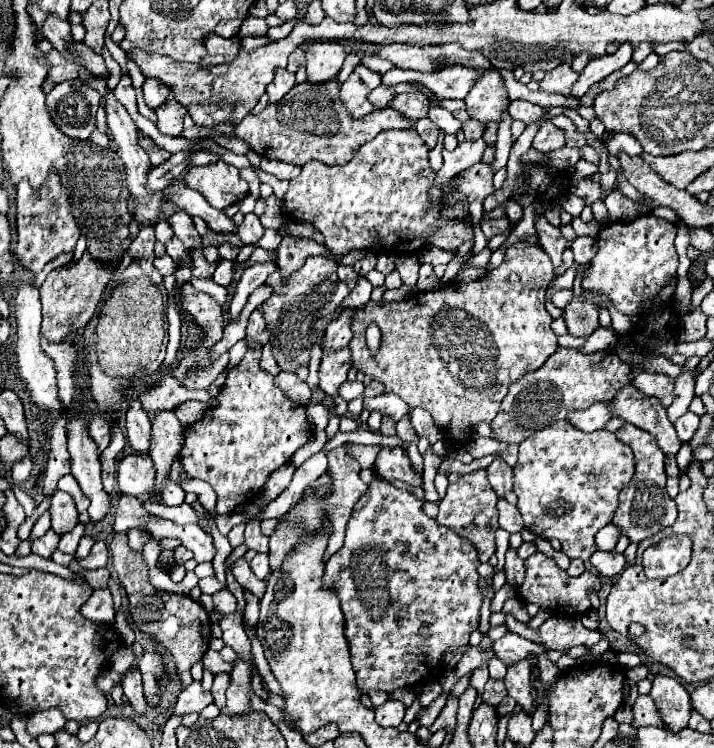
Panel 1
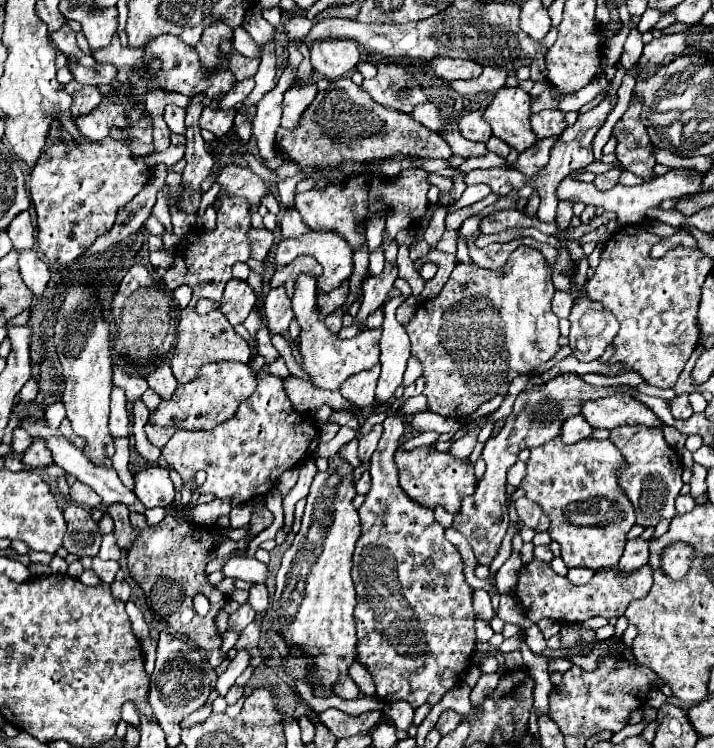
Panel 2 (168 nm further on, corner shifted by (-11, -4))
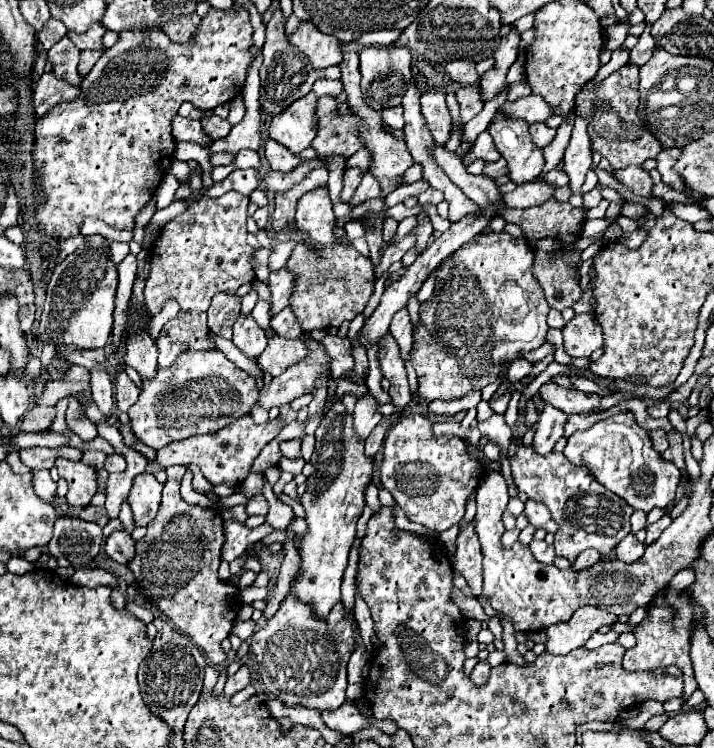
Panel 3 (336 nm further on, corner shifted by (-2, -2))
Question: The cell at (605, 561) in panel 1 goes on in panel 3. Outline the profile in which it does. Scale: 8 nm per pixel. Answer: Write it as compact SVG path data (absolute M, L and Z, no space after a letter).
M629 533L629 535L617 545L617 549L615 549L617 559L619 559L619 561L625 561L625 563L635 563L635 561L643 555L643 551L645 551L645 545L639 543L633 533Z

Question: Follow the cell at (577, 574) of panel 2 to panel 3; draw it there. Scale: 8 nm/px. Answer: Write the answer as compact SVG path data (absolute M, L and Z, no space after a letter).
M587 549L587 551L583 551L583 553L577 557L577 561L573 563L573 567L575 567L577 571L581 571L581 569L587 569L587 567L593 567L599 559L601 559L601 555L599 555L595 549Z

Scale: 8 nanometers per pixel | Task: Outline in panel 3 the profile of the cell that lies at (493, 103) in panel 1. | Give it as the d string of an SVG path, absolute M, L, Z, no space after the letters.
M499 115L491 123L489 133L497 145L497 151L505 157L509 167L509 179L515 185L533 183L539 179L545 167L545 159L543 151L531 143L529 127L525 121Z

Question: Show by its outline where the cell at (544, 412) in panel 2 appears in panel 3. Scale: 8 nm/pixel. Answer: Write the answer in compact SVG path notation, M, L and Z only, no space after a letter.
M469 523L457 537L457 551L453 555L453 569L465 577L469 583L473 597L479 599L483 579L481 579L481 547L477 535L473 531L473 523Z

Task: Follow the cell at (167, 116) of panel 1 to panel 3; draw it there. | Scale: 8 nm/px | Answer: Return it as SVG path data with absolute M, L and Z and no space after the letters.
M215 115L209 117L209 119L203 119L201 123L203 123L205 133L211 133L211 137L215 137L215 139L223 139L231 131L229 121L227 119L221 119L221 117L215 117Z

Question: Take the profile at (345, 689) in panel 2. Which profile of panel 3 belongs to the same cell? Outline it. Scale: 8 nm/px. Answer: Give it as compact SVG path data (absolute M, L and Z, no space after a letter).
M289 591L277 615L251 637L251 651L265 689L285 707L303 705L331 711L347 701L347 661L355 651L355 637L355 617L343 603L331 609L327 621L315 621L311 607L291 597Z

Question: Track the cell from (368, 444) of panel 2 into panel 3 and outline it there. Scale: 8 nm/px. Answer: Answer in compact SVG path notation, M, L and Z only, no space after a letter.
M365 393L359 397L355 411L353 411L353 421L355 421L355 433L361 439L367 439L367 435L371 433L371 429L381 421L381 413L379 413L379 403L371 393Z

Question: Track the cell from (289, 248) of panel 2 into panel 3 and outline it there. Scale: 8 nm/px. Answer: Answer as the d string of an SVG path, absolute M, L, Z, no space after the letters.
M317 187L299 199L295 221L297 227L309 235L309 247L323 249L333 245L335 215L327 187Z

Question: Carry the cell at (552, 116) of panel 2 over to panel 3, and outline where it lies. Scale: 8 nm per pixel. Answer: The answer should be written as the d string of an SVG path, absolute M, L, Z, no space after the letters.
M545 123L531 125L529 133L531 133L531 139L533 139L533 145L539 147L539 149L545 149L555 137L555 129L549 129Z

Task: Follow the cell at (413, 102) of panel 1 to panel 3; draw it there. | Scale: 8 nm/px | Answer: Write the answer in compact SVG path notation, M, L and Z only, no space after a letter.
M365 47L359 53L361 65L361 89L367 105L377 111L401 105L407 83L411 81L411 51L405 47Z

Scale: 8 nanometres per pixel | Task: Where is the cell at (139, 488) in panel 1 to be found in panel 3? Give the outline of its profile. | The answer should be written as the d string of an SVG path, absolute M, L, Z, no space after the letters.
M141 473L135 477L129 493L135 527L143 527L155 517L161 503L161 489L163 485L151 473Z

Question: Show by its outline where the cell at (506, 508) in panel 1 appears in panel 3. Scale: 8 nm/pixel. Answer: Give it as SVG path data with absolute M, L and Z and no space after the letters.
M527 501L525 503L525 515L529 517L529 523L535 525L535 527L543 527L547 529L549 533L555 533L559 529L559 525L551 519L551 513L549 509L543 505L543 503L537 503L537 501Z

